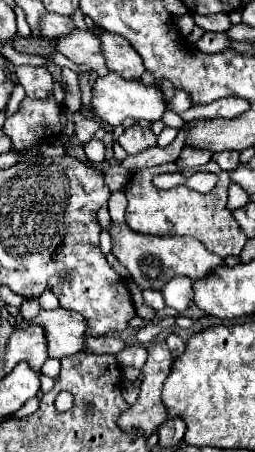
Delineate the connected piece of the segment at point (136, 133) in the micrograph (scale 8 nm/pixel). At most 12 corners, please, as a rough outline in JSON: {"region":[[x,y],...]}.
{"region":[[150,128],[124,130],[120,144],[128,154],[156,146]]}

